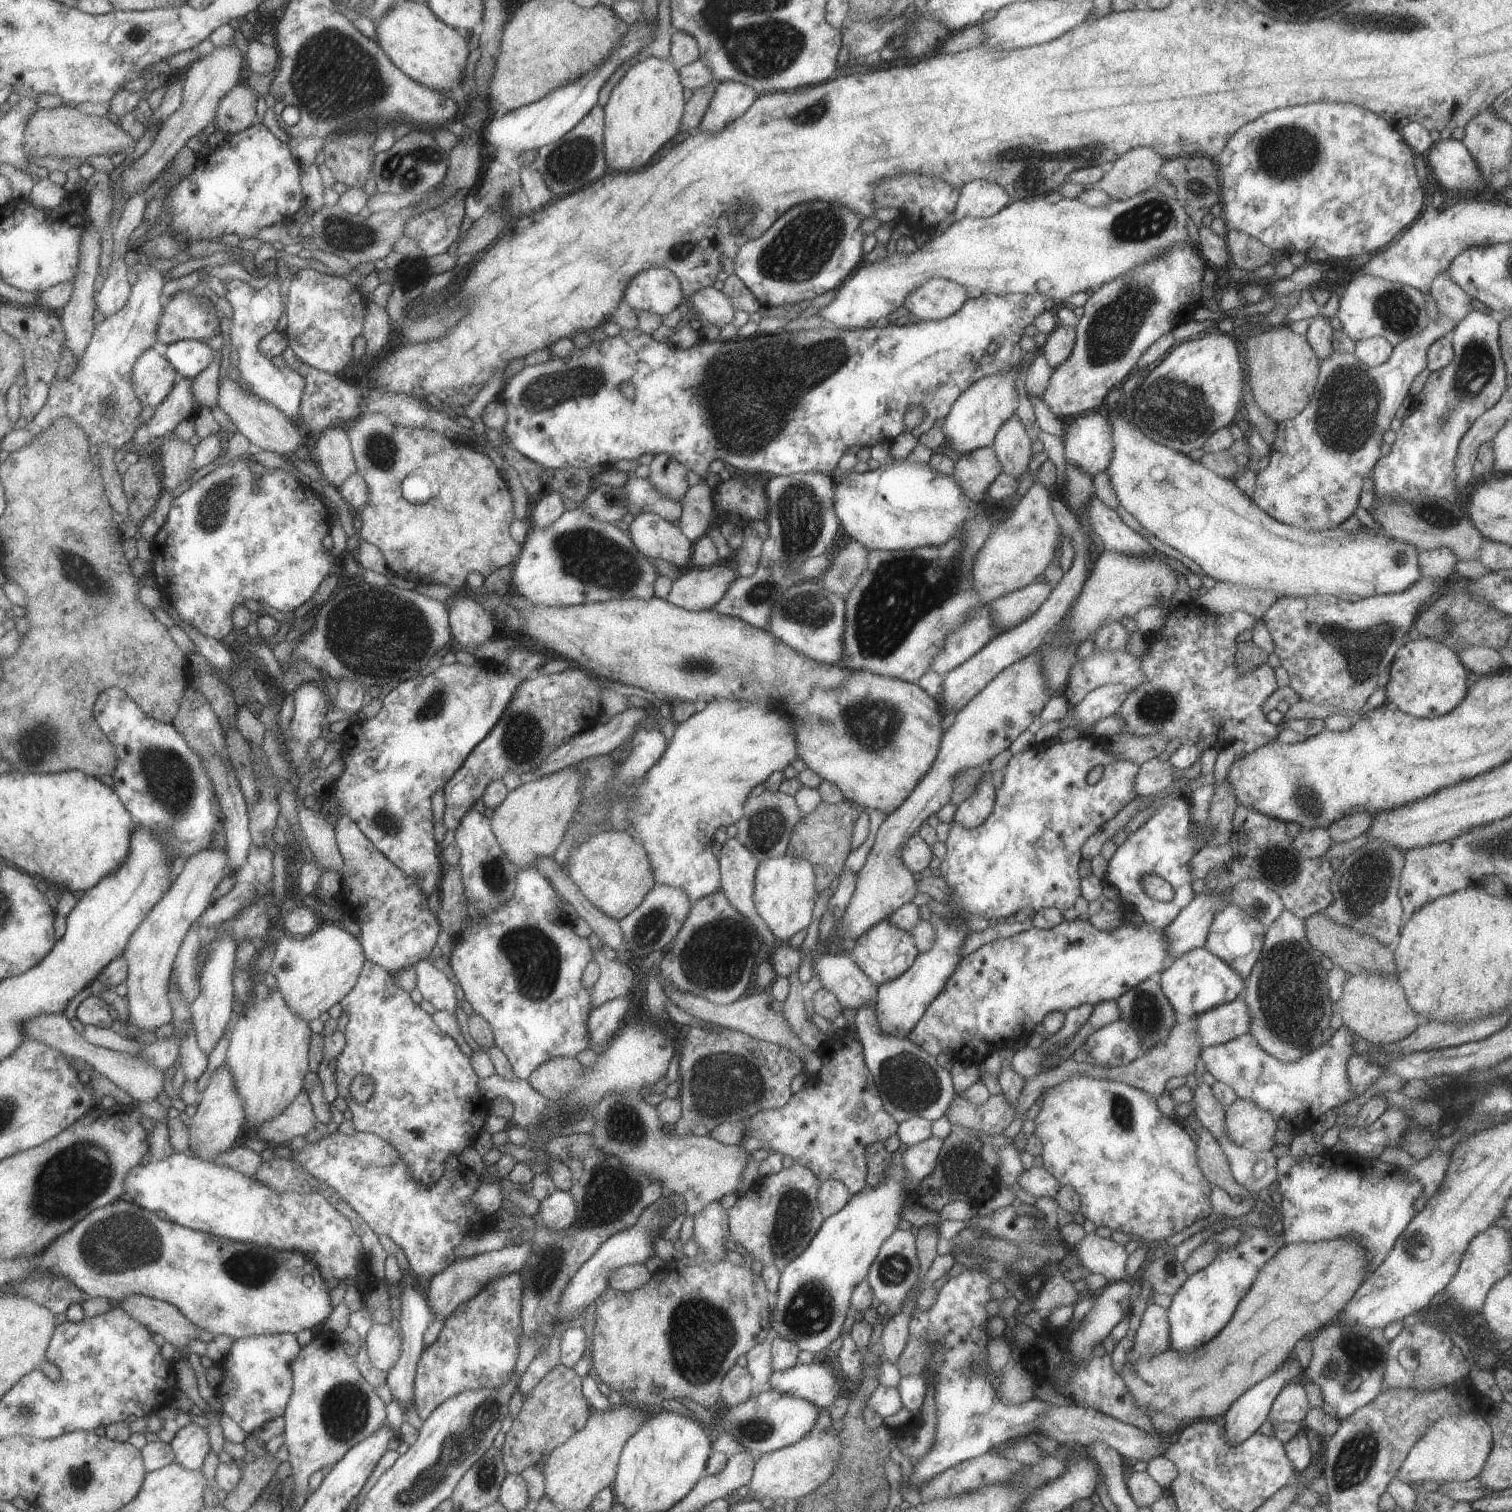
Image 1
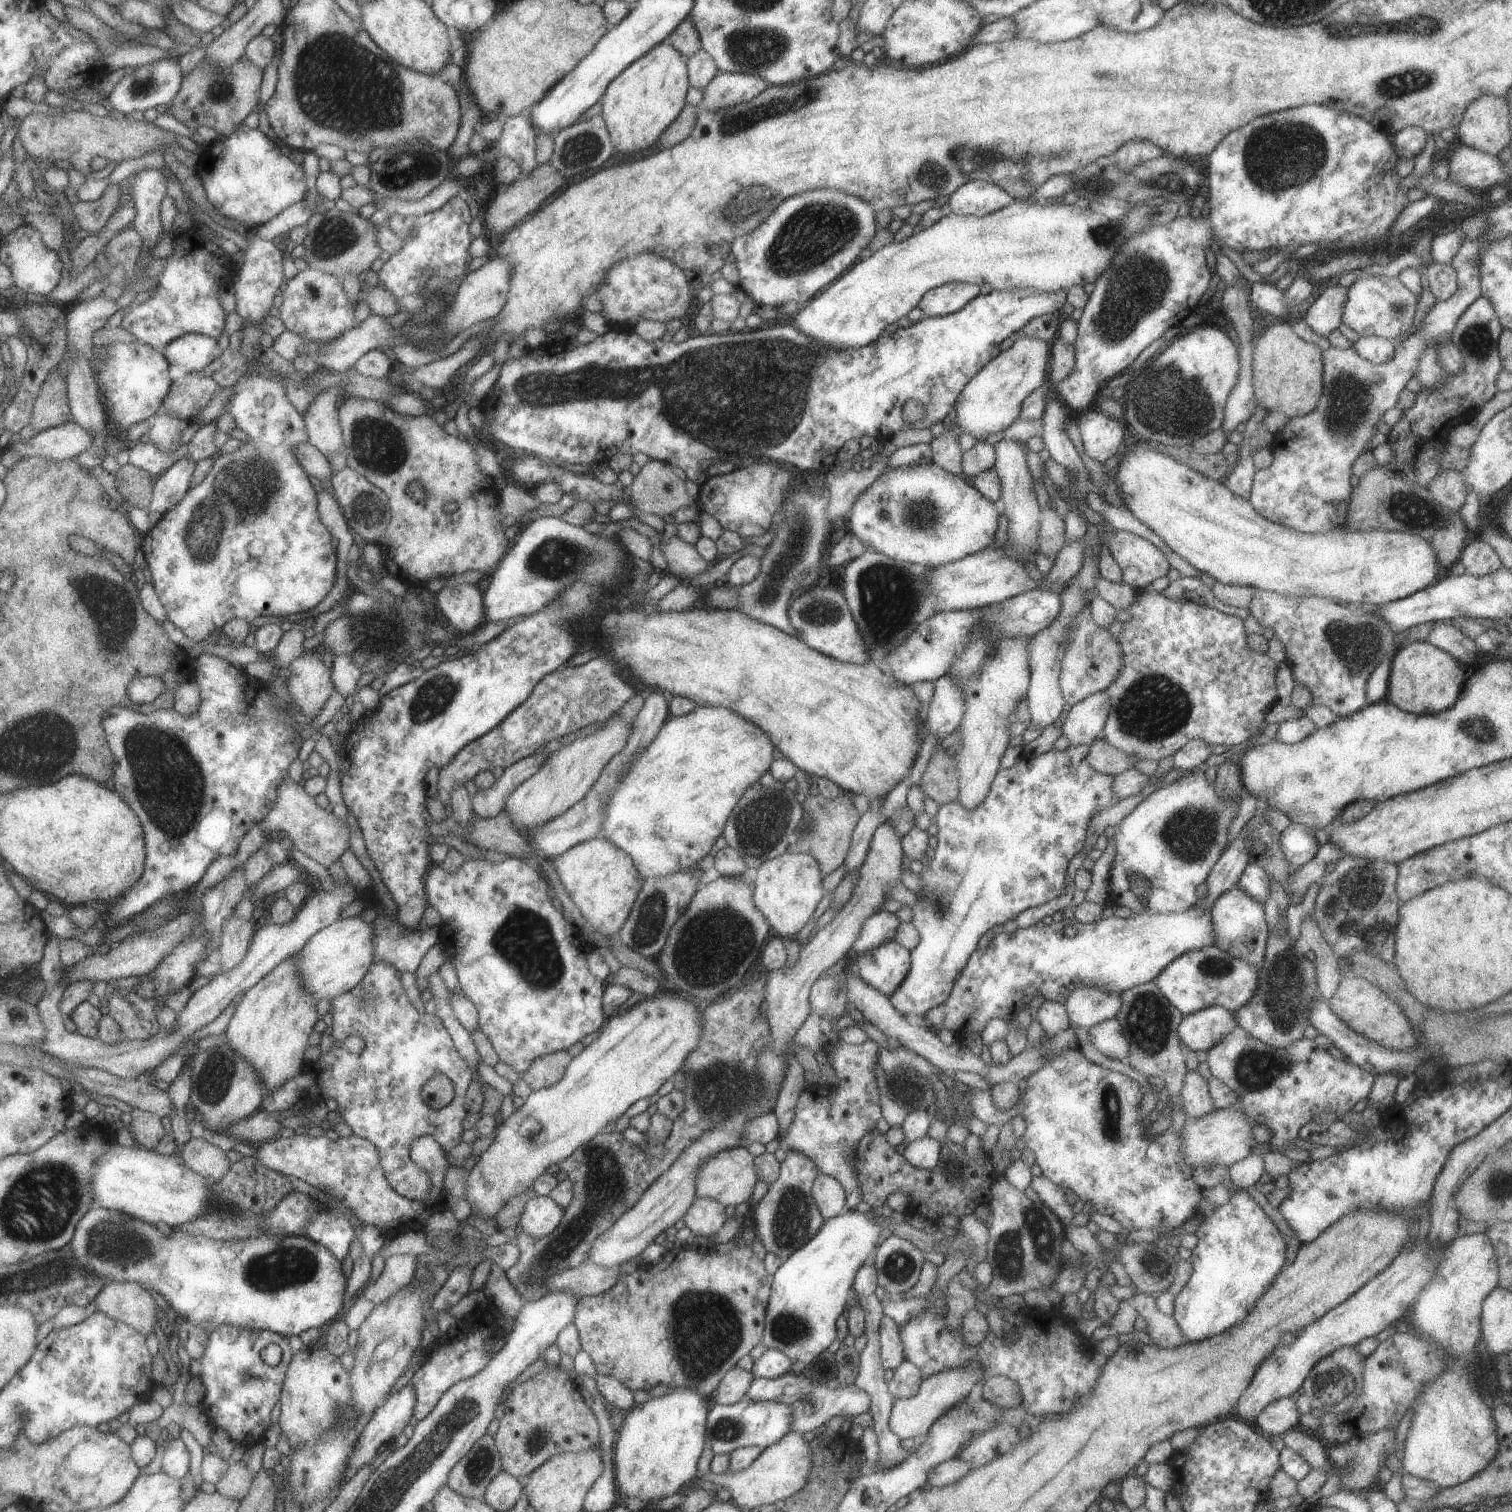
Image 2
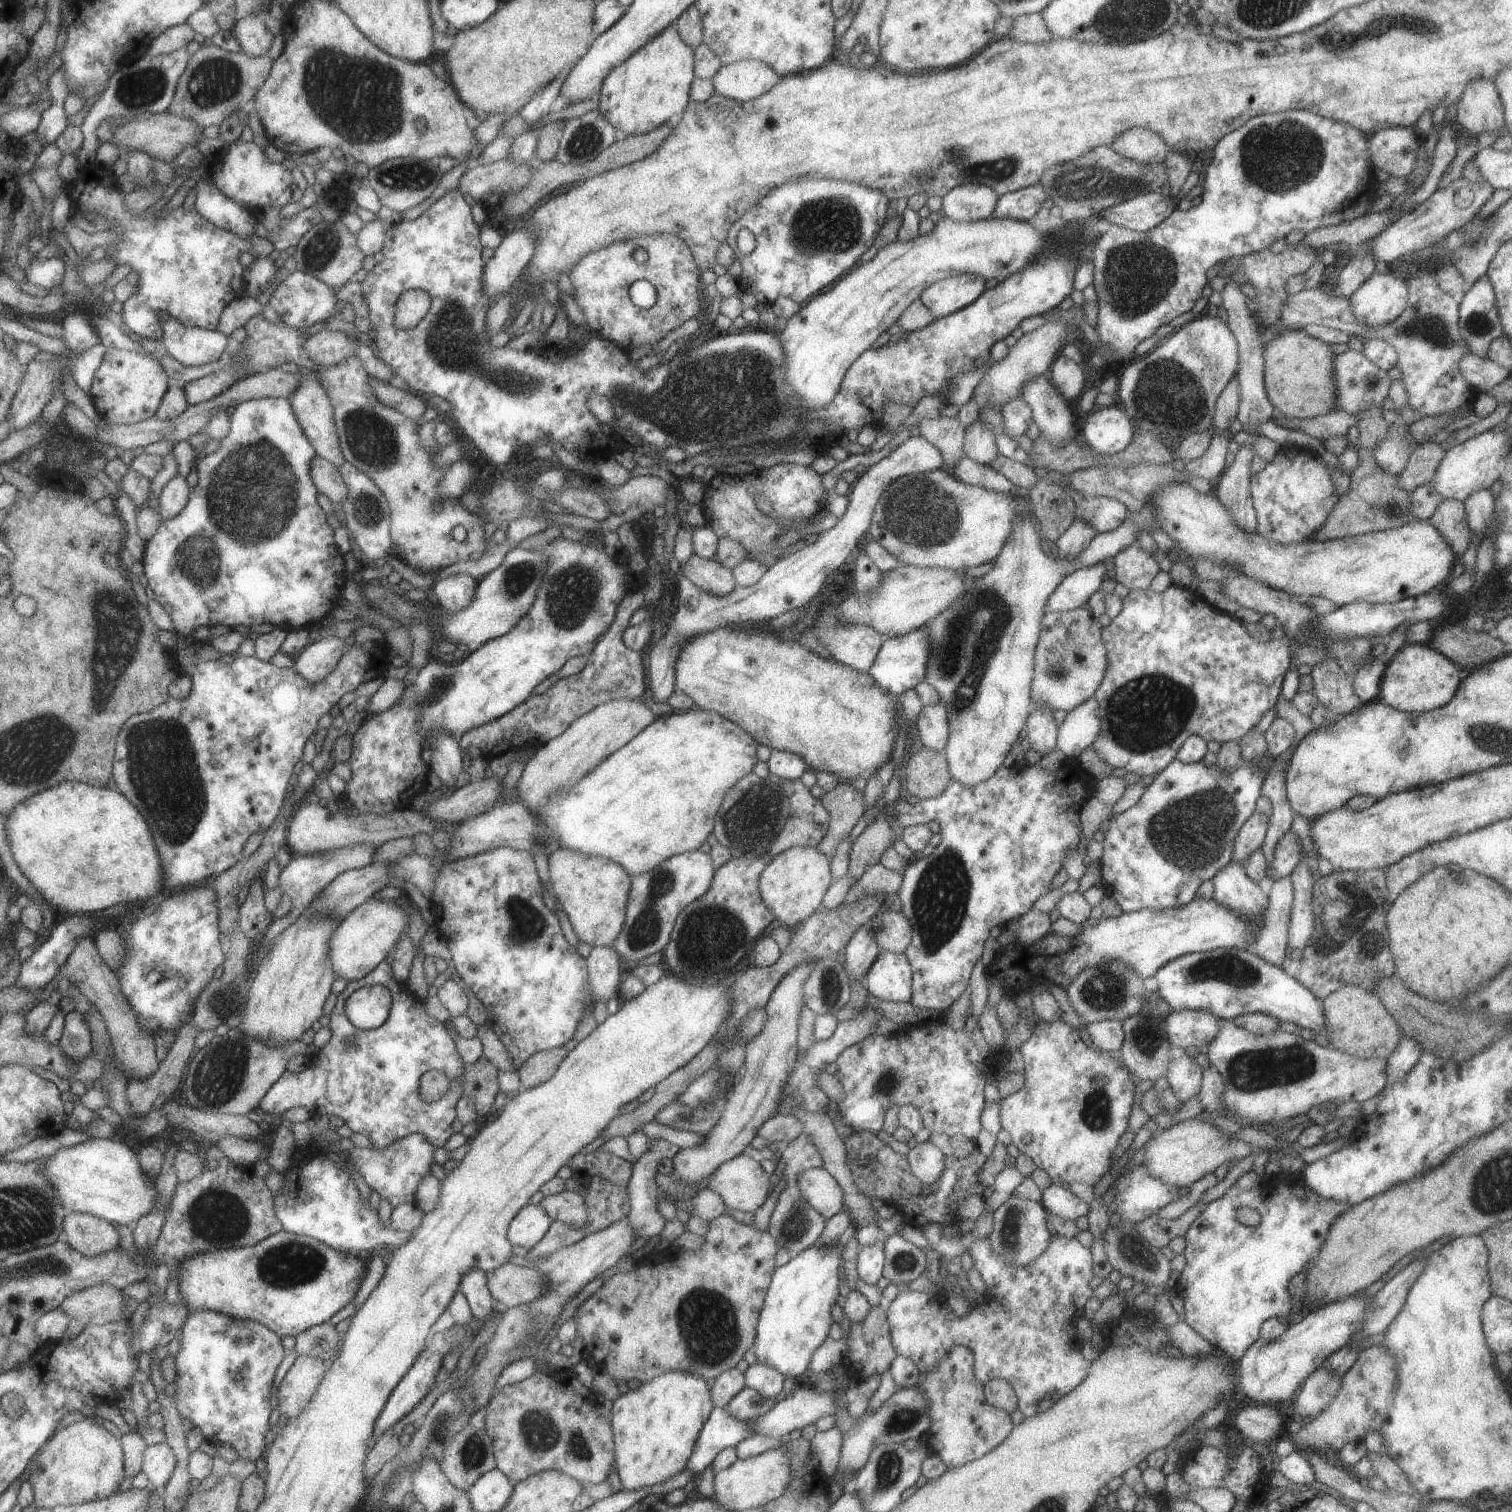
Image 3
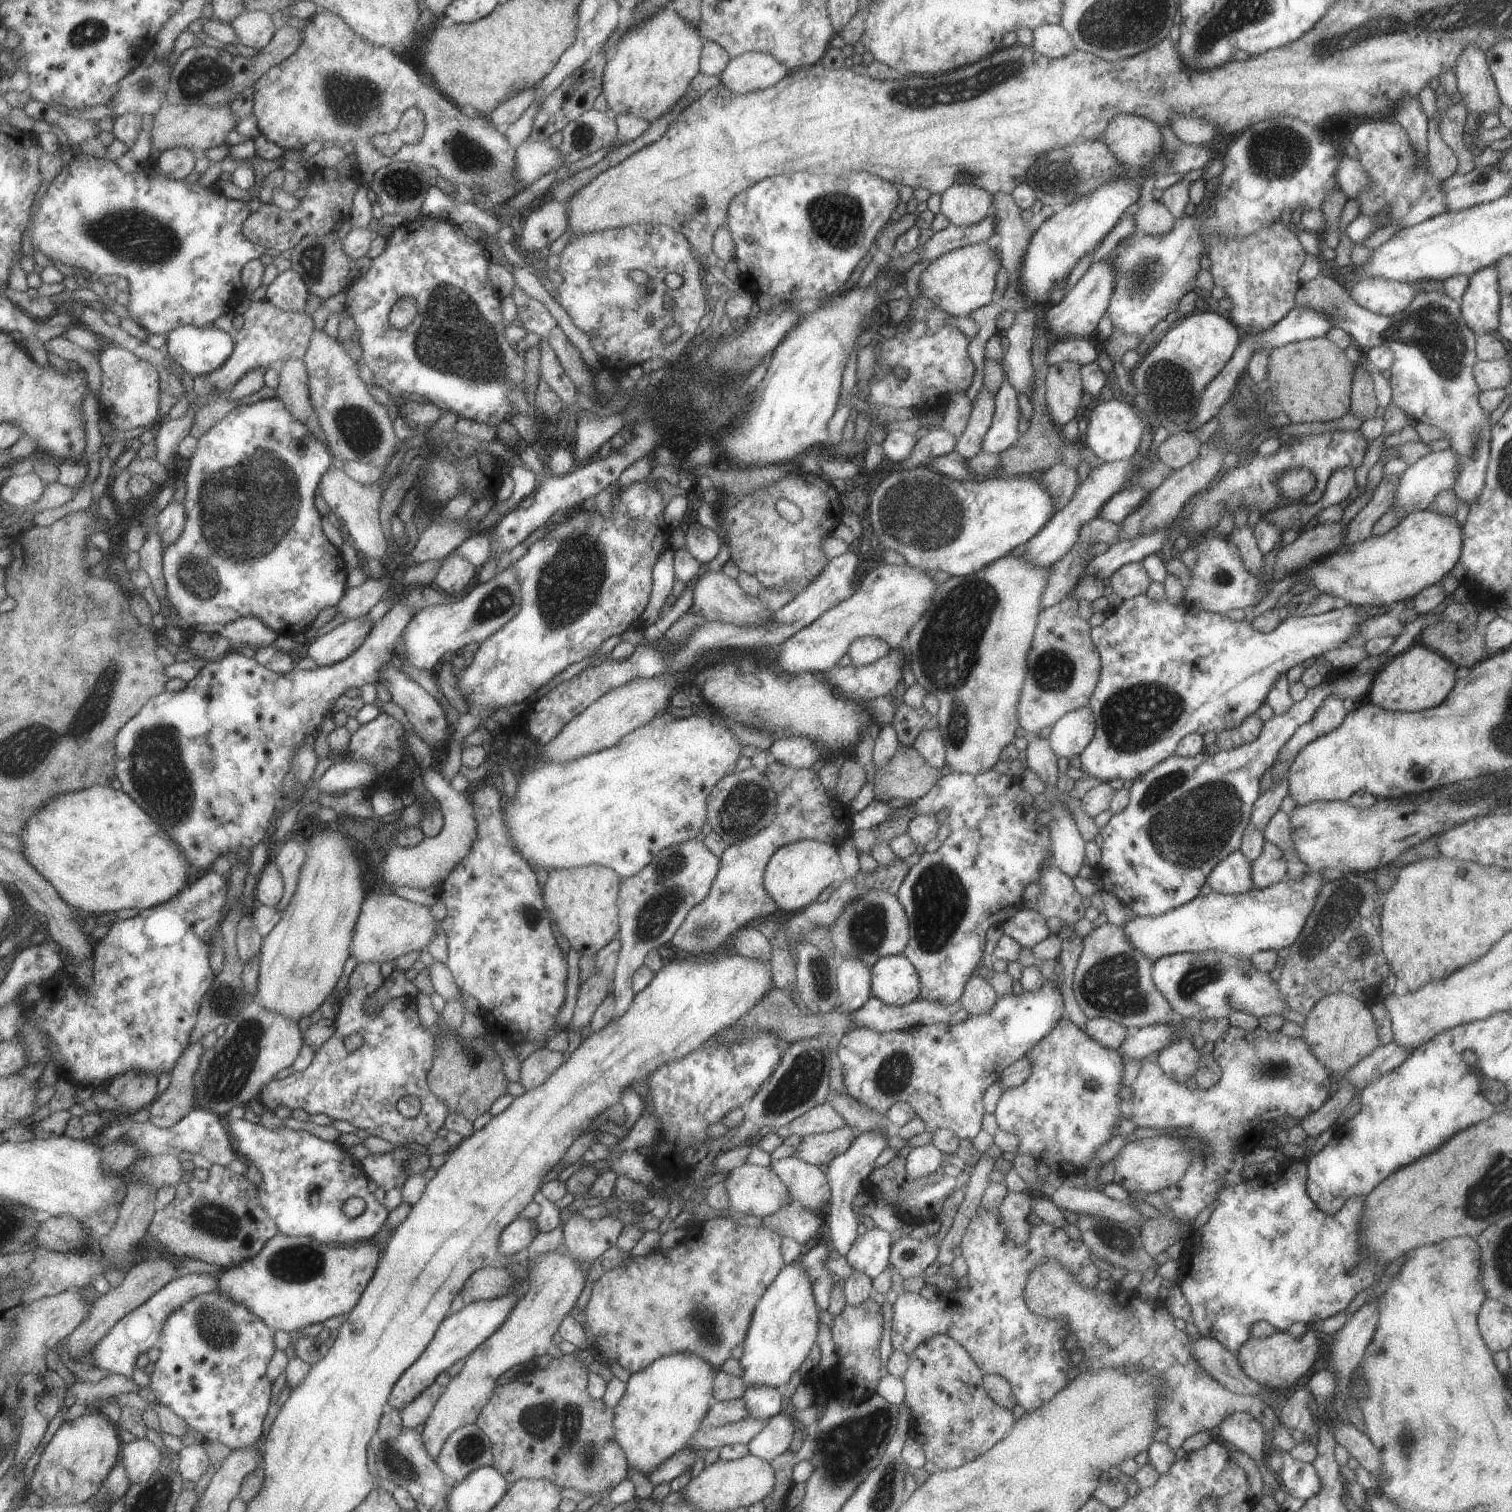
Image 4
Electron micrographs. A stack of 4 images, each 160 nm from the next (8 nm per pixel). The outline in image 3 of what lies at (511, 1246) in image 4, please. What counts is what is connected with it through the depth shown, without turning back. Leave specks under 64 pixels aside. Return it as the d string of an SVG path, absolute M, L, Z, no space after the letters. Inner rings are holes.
M538 1203L527 1204L511 1219L506 1239L511 1245L530 1249L537 1244L553 1222Z

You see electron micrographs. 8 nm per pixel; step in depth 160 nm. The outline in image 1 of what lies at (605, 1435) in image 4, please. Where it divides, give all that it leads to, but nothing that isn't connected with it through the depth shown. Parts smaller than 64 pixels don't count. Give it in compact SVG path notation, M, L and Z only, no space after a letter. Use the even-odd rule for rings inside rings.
M560 1363L535 1384L531 1396L522 1398L521 1403L500 1449L505 1471L515 1475L535 1466L542 1456L582 1430L590 1416L589 1404L581 1394L581 1378Z

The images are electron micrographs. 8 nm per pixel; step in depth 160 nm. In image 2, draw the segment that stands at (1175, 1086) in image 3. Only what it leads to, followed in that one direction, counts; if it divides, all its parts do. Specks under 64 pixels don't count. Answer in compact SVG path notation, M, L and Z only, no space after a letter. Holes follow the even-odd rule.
M1196 1070L1187 1071L1182 1084L1179 1098L1182 1111L1187 1117L1201 1118L1214 1110L1206 1081Z

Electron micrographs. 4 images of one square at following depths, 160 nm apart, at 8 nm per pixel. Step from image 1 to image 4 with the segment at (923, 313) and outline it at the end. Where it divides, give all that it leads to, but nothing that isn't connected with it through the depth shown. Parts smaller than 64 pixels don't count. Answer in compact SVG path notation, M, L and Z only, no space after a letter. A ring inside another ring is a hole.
M993 240L973 243L953 249L932 260L921 271L918 281L920 294L938 305L948 316L970 316L979 306L996 298L995 273L1000 267L992 245Z

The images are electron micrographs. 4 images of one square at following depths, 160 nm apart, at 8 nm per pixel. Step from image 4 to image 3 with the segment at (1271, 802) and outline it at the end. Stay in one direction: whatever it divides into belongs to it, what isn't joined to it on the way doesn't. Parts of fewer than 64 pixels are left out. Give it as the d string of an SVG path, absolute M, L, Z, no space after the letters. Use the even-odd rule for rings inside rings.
M1253 811L1253 814L1245 820L1235 835L1230 856L1231 863L1242 864L1253 851L1260 848L1267 825L1268 818L1258 811Z

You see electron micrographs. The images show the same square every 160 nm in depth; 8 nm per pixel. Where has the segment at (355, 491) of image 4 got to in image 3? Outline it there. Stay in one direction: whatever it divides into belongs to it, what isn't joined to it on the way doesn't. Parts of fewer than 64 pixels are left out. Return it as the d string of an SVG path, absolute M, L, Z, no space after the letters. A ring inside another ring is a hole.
M315 454L310 466L310 478L318 486L319 492L324 494L330 502L341 502L347 487L338 473L338 468Z

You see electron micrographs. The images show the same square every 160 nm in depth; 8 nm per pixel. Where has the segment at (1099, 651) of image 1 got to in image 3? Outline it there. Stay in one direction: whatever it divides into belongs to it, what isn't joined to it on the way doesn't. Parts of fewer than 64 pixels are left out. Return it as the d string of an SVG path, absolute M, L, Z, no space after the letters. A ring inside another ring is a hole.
M1082 606L1043 615L1030 682L1030 699L1033 706L1047 705L1052 711L1065 710L1068 713L1094 696L1107 666L1101 627L1097 618Z

